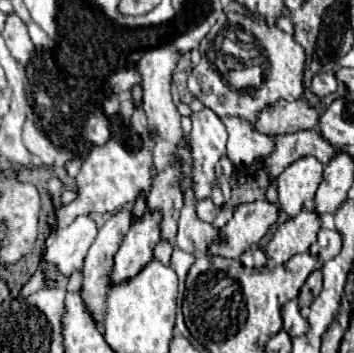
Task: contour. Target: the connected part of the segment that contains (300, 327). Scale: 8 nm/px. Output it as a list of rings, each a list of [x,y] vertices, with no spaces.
[[[288,301],[284,307],[282,307],[282,329],[286,333],[290,333],[290,337],[302,337],[306,331],[308,331],[308,321],[300,315],[300,309],[298,309],[298,301]]]

